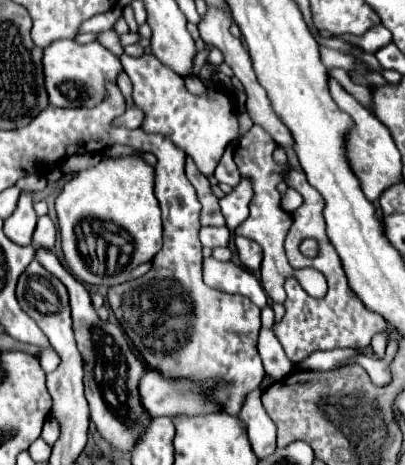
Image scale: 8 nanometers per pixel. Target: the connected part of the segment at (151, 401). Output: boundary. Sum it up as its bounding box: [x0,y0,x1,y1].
[138,371,220,419]

